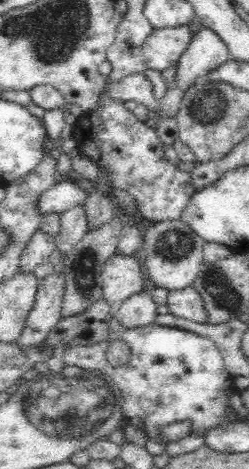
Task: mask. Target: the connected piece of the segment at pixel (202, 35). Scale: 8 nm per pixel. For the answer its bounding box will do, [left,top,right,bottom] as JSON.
[177,24,232,87]

